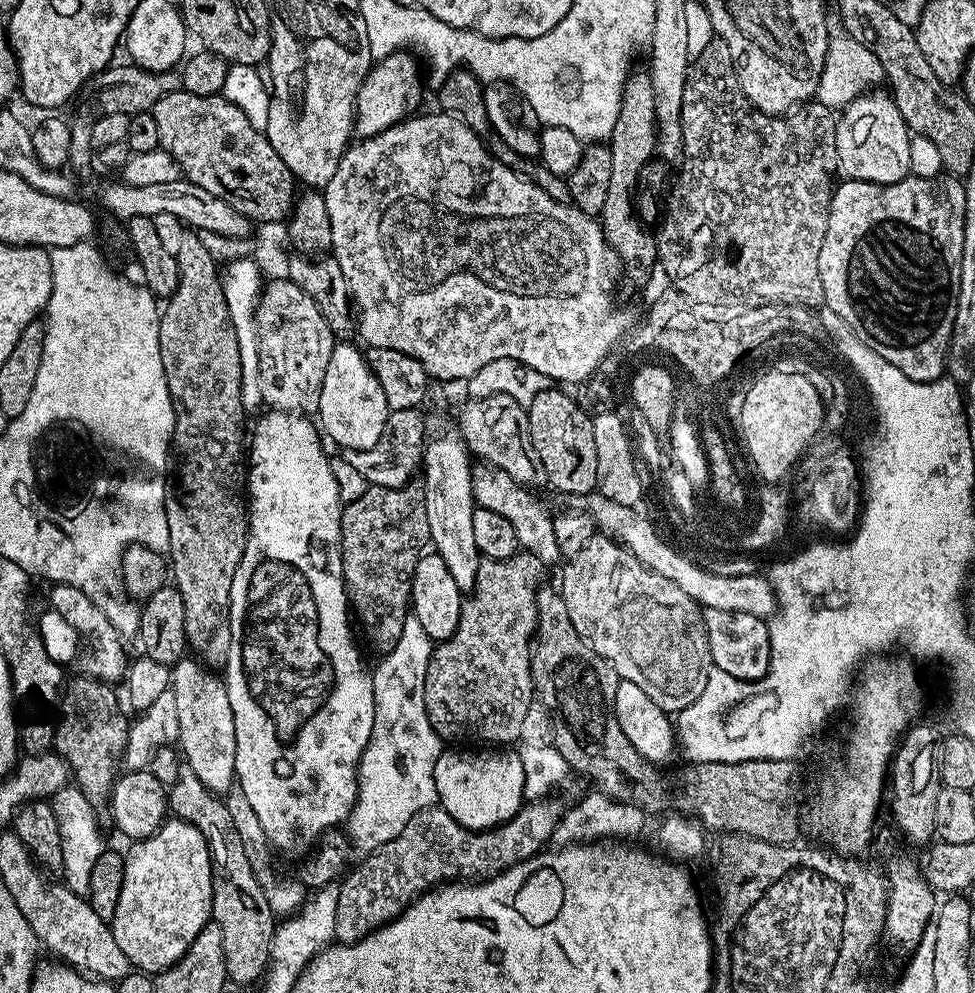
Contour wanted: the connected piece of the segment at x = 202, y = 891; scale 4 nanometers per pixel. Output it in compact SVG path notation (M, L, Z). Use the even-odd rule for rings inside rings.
M165 819L164 825L150 838L137 840L124 857L125 881L118 897L117 909L110 923L114 939L131 967L149 974L165 972L190 950L194 938L213 919L211 892L211 854L208 841L188 821Z

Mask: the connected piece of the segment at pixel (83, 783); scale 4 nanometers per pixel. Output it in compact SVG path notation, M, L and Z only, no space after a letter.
M80 674L77 680L69 679L62 695L58 701L60 707L60 721L54 724L54 748L59 755L64 757L70 769L71 779L75 787L88 801L92 803L93 809L107 805L112 798L112 788L117 782L118 757L123 753L128 741L129 717L124 717L120 709L120 700L116 697L117 689L113 685L106 684L102 680L93 680L87 674Z

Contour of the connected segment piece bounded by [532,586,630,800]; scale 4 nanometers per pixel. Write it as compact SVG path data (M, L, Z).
M541 587L536 593L536 630L532 649L532 682L539 703L552 715L553 745L562 754L573 773L581 772L593 780L595 787L610 799L624 796L616 788L612 776L628 772L628 744L630 738L622 734L614 714L614 694L618 694L619 676L588 643L574 630L570 610L555 587Z

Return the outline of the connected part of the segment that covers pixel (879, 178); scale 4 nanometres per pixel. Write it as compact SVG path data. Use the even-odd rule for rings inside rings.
M869 90L849 102L836 121L836 141L840 172L847 179L893 184L910 173L912 136L898 106L887 91Z

